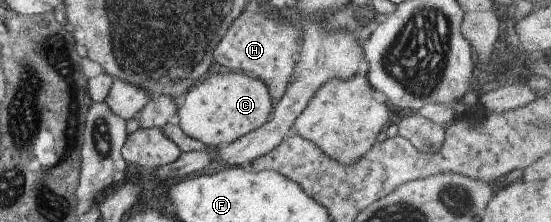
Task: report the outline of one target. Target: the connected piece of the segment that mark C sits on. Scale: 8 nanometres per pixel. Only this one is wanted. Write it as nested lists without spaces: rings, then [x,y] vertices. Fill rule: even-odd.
[[[244,72],[217,73],[181,96],[178,126],[189,138],[201,141],[209,149],[219,149],[261,127],[270,118],[273,105],[268,87],[259,78]]]

